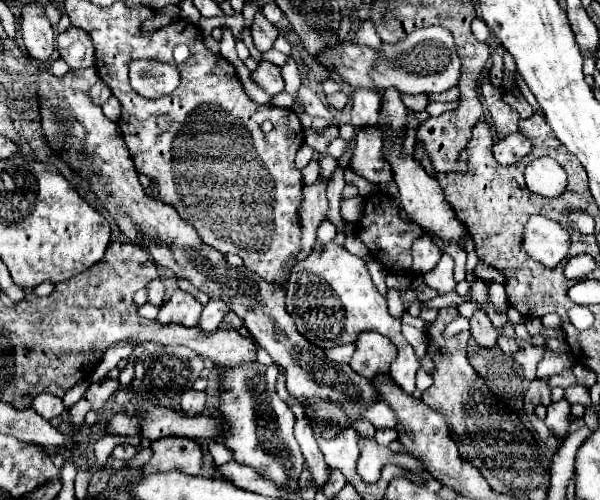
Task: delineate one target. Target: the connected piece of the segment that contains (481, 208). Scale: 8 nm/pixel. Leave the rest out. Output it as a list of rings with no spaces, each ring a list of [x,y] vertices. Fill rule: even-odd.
[[[478,122],[472,134],[470,144],[460,154],[466,164],[464,172],[448,172],[436,174],[432,166],[428,166],[428,174],[438,178],[440,188],[444,190],[448,202],[454,206],[456,216],[466,226],[480,224],[480,238],[474,238],[476,252],[482,260],[496,266],[498,272],[506,278],[506,298],[510,306],[514,306],[522,316],[542,318],[548,312],[564,314],[572,302],[562,298],[562,292],[570,286],[570,282],[562,274],[562,266],[546,268],[538,262],[532,262],[522,248],[524,226],[532,214],[544,214],[546,218],[556,218],[556,210],[564,210],[562,196],[544,198],[532,194],[524,184],[524,170],[512,170],[512,166],[500,166],[492,156],[492,134],[486,122]],[[484,238],[492,238],[492,242],[484,242]]]

